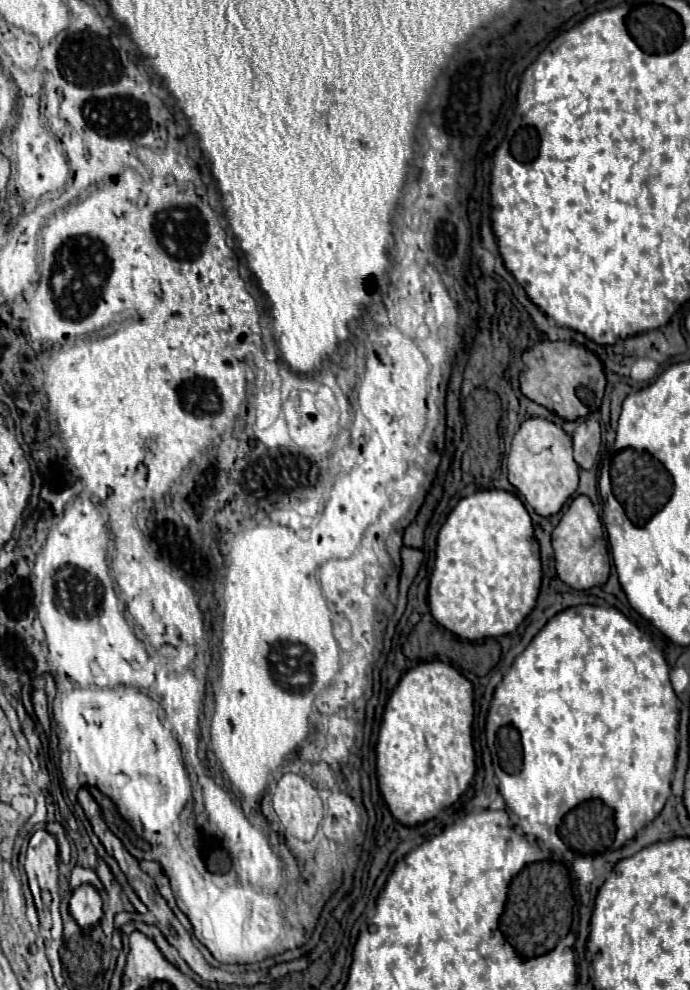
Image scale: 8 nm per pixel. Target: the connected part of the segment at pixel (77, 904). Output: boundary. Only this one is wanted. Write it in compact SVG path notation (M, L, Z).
M80 885L78 889L74 889L70 899L70 915L76 919L76 923L82 929L92 927L100 921L102 899L92 885Z

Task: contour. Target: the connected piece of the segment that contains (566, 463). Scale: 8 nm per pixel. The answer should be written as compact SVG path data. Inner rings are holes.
M528 419L512 439L508 455L508 481L538 515L556 515L578 487L578 465L572 459L572 439L546 419Z

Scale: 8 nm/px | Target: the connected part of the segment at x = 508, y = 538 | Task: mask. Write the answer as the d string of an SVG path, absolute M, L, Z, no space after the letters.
M492 489L492 491L478 491L466 499L462 499L448 515L446 523L440 527L440 533L438 533L438 545L436 545L436 563L434 563L434 571L430 575L430 585L428 585L428 607L430 607L430 613L432 617L448 631L452 631L454 635L462 637L462 639L468 639L468 641L478 641L478 639L484 639L484 637L500 637L500 635L506 635L506 633L512 633L526 617L528 613L534 609L536 605L536 597L538 597L538 591L540 591L540 579L542 579L542 563L540 563L540 555L538 555L538 541L534 539L534 529L532 529L532 521L530 521L530 515L526 511L526 507L522 505L522 501L508 493L508 491L498 491L498 489Z

